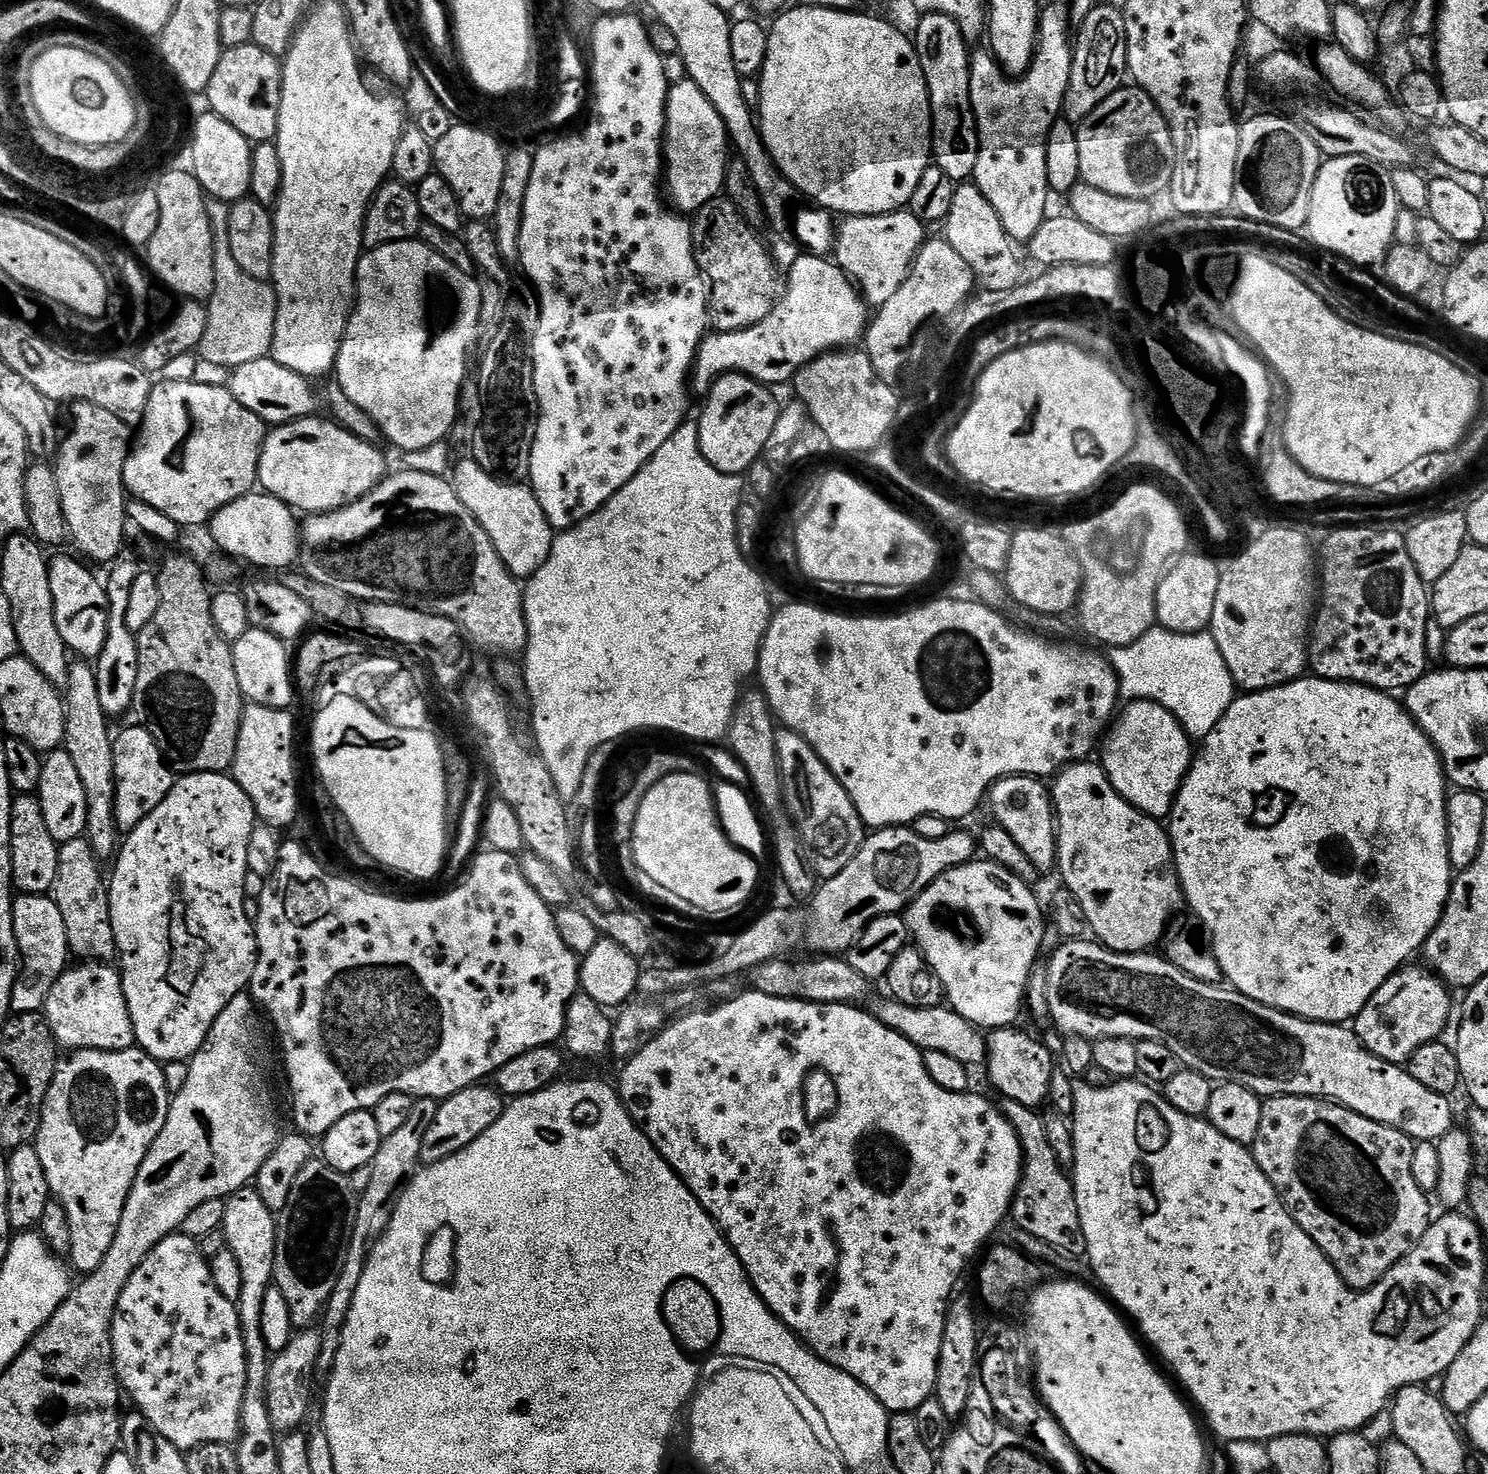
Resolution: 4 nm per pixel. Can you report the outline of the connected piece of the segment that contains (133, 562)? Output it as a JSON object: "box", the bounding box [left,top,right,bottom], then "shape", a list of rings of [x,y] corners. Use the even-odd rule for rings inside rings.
{"box":[94,550,142,718],"shape":[[[132,550],[121,552],[107,569],[108,629],[105,645],[96,657],[94,667],[98,678],[98,699],[102,701],[102,710],[110,718],[116,718],[131,709],[134,685],[138,683],[137,633],[131,632],[126,626],[126,609],[130,602],[130,589],[134,586],[134,578],[138,578],[140,571],[142,560]]]}

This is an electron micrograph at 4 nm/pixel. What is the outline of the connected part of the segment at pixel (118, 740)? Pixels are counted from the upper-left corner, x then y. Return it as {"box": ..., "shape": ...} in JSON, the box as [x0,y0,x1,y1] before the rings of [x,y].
{"box":[112,726,174,833],"shape":[[[131,726],[115,733],[112,741],[114,750],[114,818],[117,833],[133,832],[170,794],[174,783],[174,773],[164,759],[164,753],[154,742],[154,738],[144,728]]]}

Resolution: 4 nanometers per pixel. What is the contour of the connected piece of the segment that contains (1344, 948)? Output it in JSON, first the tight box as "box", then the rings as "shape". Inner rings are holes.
{"box":[1166,678,1454,1024],"shape":[[[1301,678],[1291,680],[1289,684],[1283,684],[1277,688],[1267,688],[1261,692],[1250,692],[1237,695],[1233,700],[1230,710],[1222,714],[1218,726],[1210,730],[1210,734],[1203,737],[1204,744],[1195,749],[1192,765],[1182,782],[1182,786],[1176,795],[1176,801],[1172,807],[1170,823],[1166,831],[1172,841],[1172,854],[1176,858],[1176,873],[1180,875],[1180,890],[1186,904],[1192,907],[1192,912],[1197,916],[1205,933],[1212,941],[1212,949],[1218,958],[1218,966],[1222,966],[1224,980],[1236,991],[1241,992],[1246,998],[1254,1002],[1262,1002],[1266,1006],[1276,1008],[1280,1012],[1288,1012],[1292,1016],[1300,1016],[1304,1020],[1318,1020],[1322,1024],[1344,1024],[1355,1021],[1356,1015],[1370,1002],[1370,998],[1379,988],[1386,983],[1395,972],[1409,963],[1412,955],[1423,949],[1426,938],[1438,926],[1438,922],[1444,913],[1444,907],[1448,901],[1448,895],[1452,889],[1454,869],[1448,857],[1448,827],[1446,826],[1446,806],[1448,805],[1449,789],[1444,788],[1446,777],[1444,764],[1433,746],[1431,738],[1416,725],[1416,720],[1404,707],[1403,703],[1395,695],[1379,692],[1377,688],[1367,688],[1365,684],[1354,684],[1342,680],[1322,680],[1319,678]]]}

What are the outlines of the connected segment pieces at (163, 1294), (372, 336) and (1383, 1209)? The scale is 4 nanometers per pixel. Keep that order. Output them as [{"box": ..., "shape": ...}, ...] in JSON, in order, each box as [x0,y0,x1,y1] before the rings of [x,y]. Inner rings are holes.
[{"box":[112,1234,246,1450],"shape":[[[173,1234],[167,1236],[162,1242],[158,1242],[158,1246],[154,1246],[154,1250],[150,1250],[150,1254],[146,1254],[144,1261],[134,1270],[134,1274],[130,1274],[130,1280],[126,1282],[126,1286],[118,1298],[118,1306],[112,1311],[112,1358],[116,1369],[116,1379],[126,1393],[127,1399],[129,1396],[136,1403],[133,1405],[148,1419],[150,1426],[154,1426],[154,1430],[158,1430],[158,1434],[162,1434],[162,1438],[174,1442],[174,1446],[178,1446],[182,1450],[191,1450],[203,1444],[232,1444],[240,1434],[240,1410],[242,1398],[246,1392],[246,1374],[240,1370],[236,1372],[236,1376],[228,1376],[227,1358],[216,1356],[211,1360],[211,1356],[212,1352],[237,1352],[240,1354],[243,1351],[244,1339],[236,1304],[230,1298],[222,1298],[222,1294],[218,1294],[218,1286],[214,1286],[211,1263],[202,1254],[199,1243],[193,1237],[183,1234]]]},{"box":[334,239,481,453],"shape":[[[415,239],[394,242],[381,248],[365,251],[356,267],[356,299],[352,317],[348,320],[344,331],[344,344],[338,350],[334,380],[335,383],[340,384],[351,402],[354,402],[355,406],[364,410],[374,420],[380,428],[381,437],[385,441],[388,439],[394,447],[400,448],[401,453],[426,450],[435,443],[447,441],[449,439],[448,431],[458,424],[460,389],[466,384],[464,375],[468,372],[468,351],[471,350],[472,343],[478,340],[481,281],[479,279],[471,280],[456,264],[459,263],[453,262],[449,257],[436,252],[428,244]]]},{"box":[1250,1096,1434,1290],"shape":[[[1314,1096],[1267,1097],[1262,1110],[1262,1126],[1258,1126],[1258,1138],[1250,1146],[1252,1156],[1258,1162],[1262,1174],[1266,1174],[1266,1178],[1274,1186],[1274,1190],[1284,1204],[1284,1209],[1291,1214],[1294,1222],[1298,1222],[1298,1226],[1302,1226],[1302,1230],[1306,1230],[1306,1234],[1310,1234],[1310,1238],[1314,1238],[1318,1250],[1322,1250],[1322,1254],[1326,1254],[1326,1258],[1332,1263],[1334,1270],[1338,1270],[1340,1277],[1348,1283],[1348,1287],[1357,1290],[1373,1288],[1395,1264],[1412,1253],[1414,1246],[1418,1246],[1418,1242],[1426,1234],[1429,1224],[1434,1219],[1432,1208],[1428,1205],[1429,1193],[1422,1191],[1418,1182],[1414,1182],[1414,1170],[1410,1170],[1410,1162],[1414,1162],[1415,1149],[1416,1144],[1409,1136],[1402,1134],[1402,1130],[1394,1130],[1390,1126],[1386,1126],[1382,1122],[1374,1122],[1342,1104]]]}]

